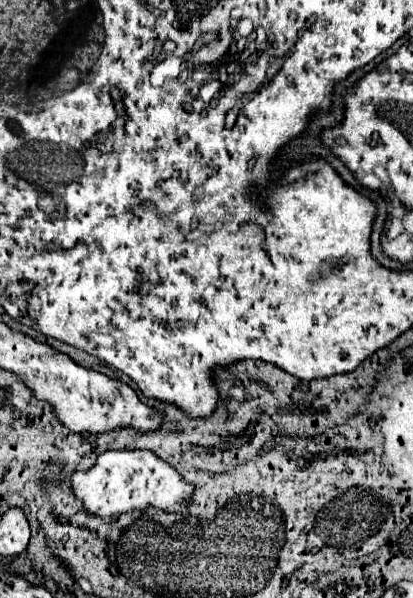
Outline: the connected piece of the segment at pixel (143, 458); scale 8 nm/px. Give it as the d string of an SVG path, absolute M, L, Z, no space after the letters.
M104 451L90 471L74 473L70 483L74 495L82 499L84 509L102 519L132 509L146 511L150 505L164 511L184 511L194 489L182 481L170 463L150 451Z

